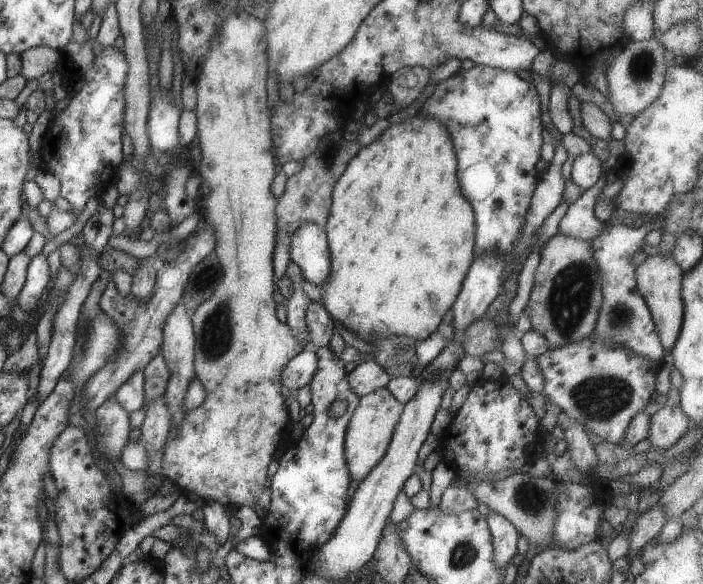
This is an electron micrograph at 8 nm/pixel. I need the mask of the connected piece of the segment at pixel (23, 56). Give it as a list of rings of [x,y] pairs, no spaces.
[[[31,47],[19,54],[20,74],[29,81],[38,79],[45,72],[52,72],[56,68],[58,49],[47,47]]]

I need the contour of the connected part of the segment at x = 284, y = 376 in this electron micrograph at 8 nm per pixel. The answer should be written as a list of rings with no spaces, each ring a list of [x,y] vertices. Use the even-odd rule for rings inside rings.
[[[313,349],[301,350],[285,363],[279,380],[288,390],[297,390],[308,384],[316,369],[317,357]]]

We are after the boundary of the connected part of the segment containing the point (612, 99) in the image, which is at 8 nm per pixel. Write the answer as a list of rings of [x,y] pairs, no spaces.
[[[658,39],[628,41],[613,58],[606,72],[606,81],[609,104],[613,106],[617,119],[623,116],[634,117],[641,110],[645,110],[651,104],[651,100],[657,98],[667,70],[663,50]]]

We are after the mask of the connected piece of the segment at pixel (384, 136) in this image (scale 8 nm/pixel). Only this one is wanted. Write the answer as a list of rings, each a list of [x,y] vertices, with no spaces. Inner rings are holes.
[[[417,116],[407,118],[397,124],[389,123],[370,144],[361,147],[351,158],[343,174],[339,175],[333,186],[330,210],[325,222],[324,231],[329,247],[330,262],[327,280],[321,284],[321,301],[330,318],[343,324],[355,337],[371,342],[386,336],[411,337],[413,340],[425,340],[431,333],[442,330],[444,320],[449,315],[451,304],[455,300],[465,273],[474,259],[473,244],[475,242],[475,217],[470,204],[459,192],[459,184],[455,178],[455,152],[451,146],[451,136],[447,134],[447,128],[437,118]]]

